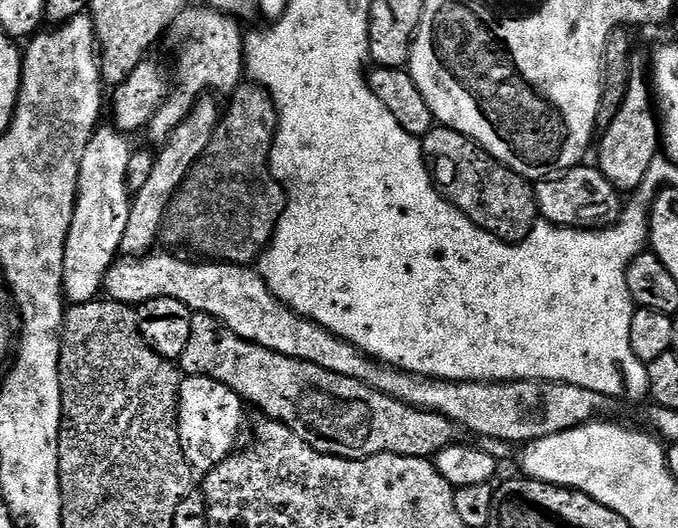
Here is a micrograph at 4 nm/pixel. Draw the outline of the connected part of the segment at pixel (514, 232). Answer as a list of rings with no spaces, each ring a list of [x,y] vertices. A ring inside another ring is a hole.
[[[433,126],[422,137],[424,163],[441,196],[483,232],[505,242],[523,237],[537,223],[533,185],[493,160],[479,144],[452,128]]]

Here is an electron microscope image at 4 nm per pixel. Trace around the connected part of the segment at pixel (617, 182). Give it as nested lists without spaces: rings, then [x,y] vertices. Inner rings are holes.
[[[638,78],[628,85],[624,102],[614,115],[608,129],[602,132],[595,149],[596,160],[600,172],[621,193],[627,194],[631,188],[645,183],[646,177],[652,171],[658,152],[658,116],[650,99],[650,88]],[[600,144],[600,149],[599,148]],[[656,160],[656,161],[655,161]]]

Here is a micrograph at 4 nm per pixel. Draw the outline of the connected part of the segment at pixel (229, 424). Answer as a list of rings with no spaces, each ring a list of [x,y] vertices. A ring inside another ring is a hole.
[[[202,376],[181,379],[178,401],[180,449],[184,451],[184,461],[193,473],[207,474],[232,455],[237,447],[236,439],[240,436],[244,409],[245,402],[217,381]]]

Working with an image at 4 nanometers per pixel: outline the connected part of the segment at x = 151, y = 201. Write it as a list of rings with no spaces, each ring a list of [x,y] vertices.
[[[210,96],[199,97],[194,103],[184,120],[175,127],[166,141],[163,148],[155,157],[153,170],[150,178],[142,190],[135,193],[132,200],[130,218],[127,220],[126,231],[123,234],[121,253],[130,258],[138,258],[147,255],[159,239],[159,232],[163,225],[164,215],[167,212],[168,204],[173,194],[184,183],[188,172],[193,165],[201,158],[206,147],[212,140],[213,132],[219,124],[220,109],[218,110],[215,100]]]

